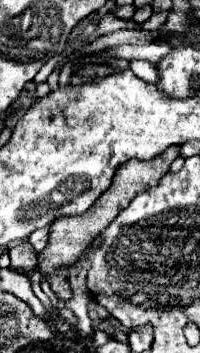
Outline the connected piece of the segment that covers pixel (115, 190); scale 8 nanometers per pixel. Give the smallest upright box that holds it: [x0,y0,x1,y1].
[37,146,179,276]

